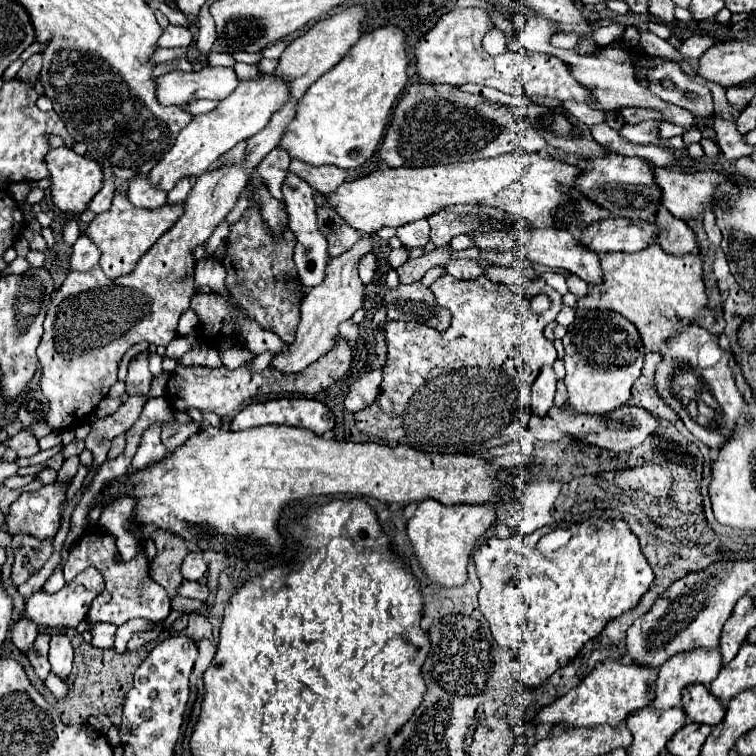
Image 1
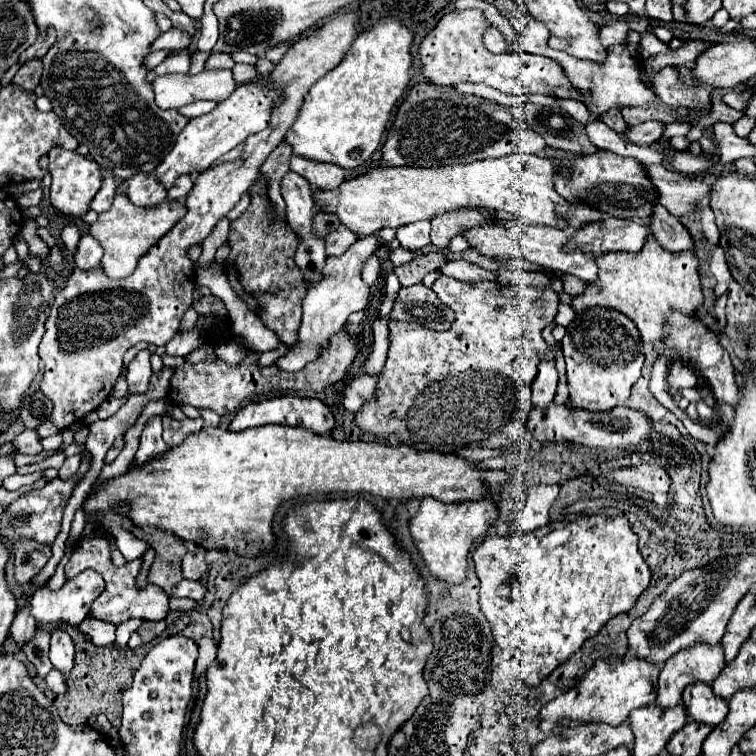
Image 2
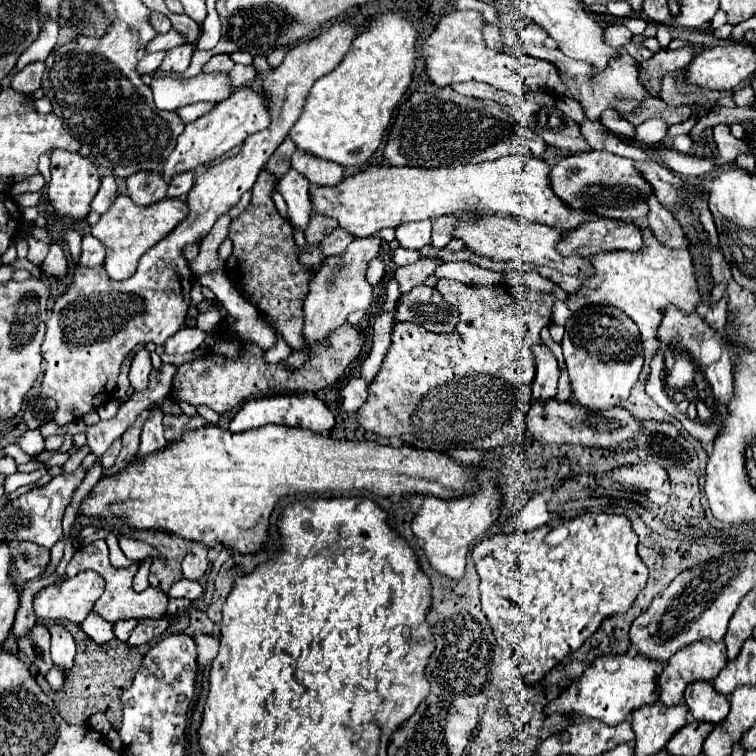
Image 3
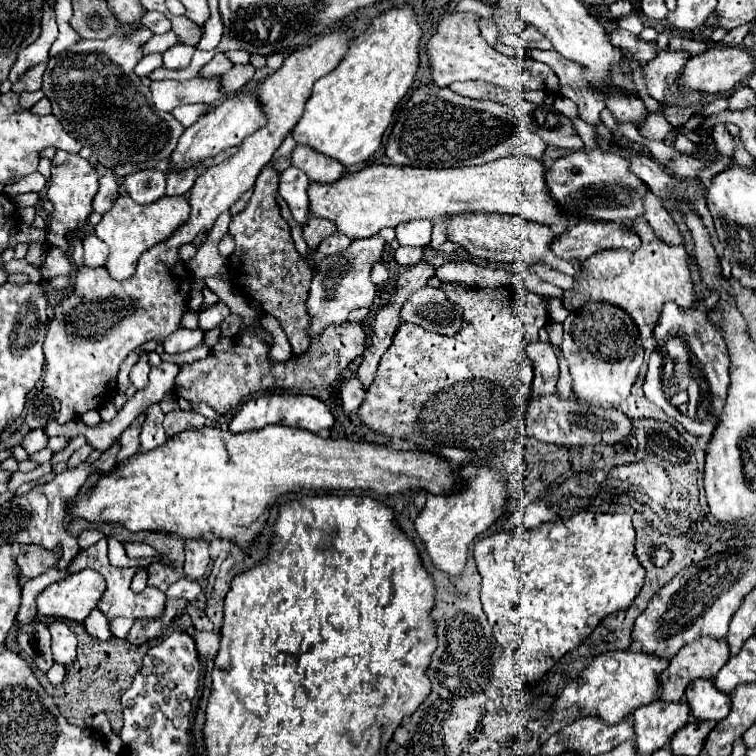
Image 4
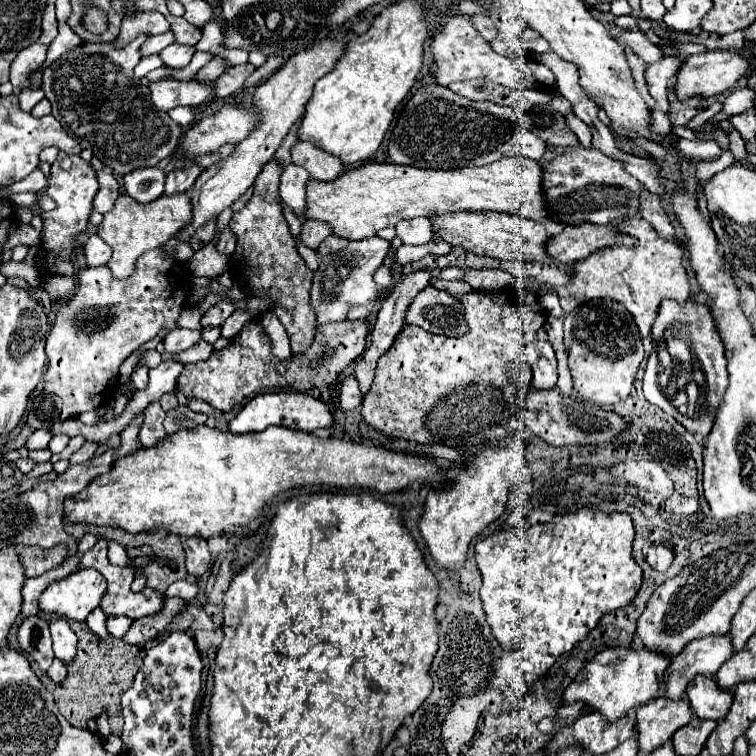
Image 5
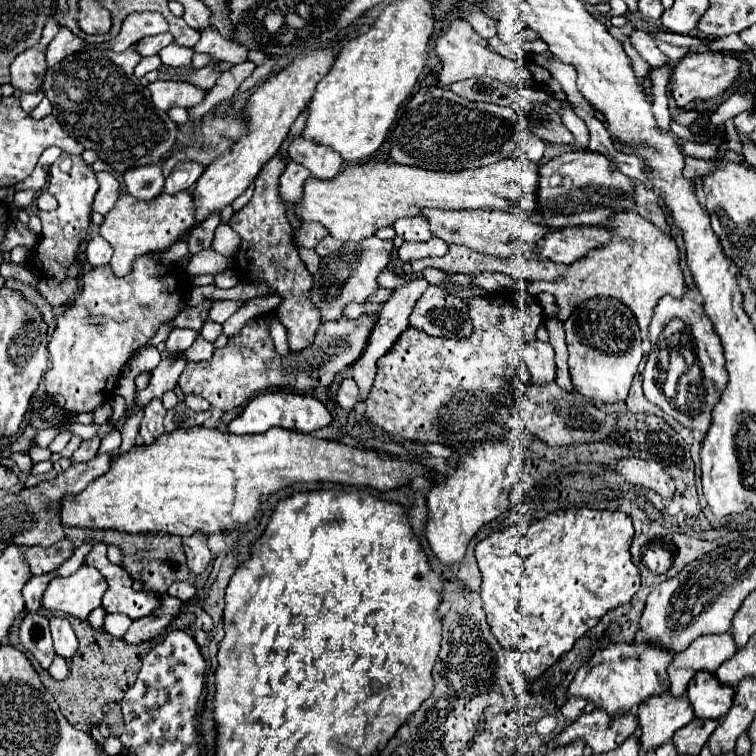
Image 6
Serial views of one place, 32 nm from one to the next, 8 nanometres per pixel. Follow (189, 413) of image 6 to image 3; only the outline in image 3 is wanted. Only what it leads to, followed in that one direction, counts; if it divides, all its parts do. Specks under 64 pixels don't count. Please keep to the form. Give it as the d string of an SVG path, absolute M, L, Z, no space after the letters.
M164 416L164 438L168 444L172 444L172 440L180 440L182 434L190 432L190 430L198 430L206 424L206 420L202 416Z

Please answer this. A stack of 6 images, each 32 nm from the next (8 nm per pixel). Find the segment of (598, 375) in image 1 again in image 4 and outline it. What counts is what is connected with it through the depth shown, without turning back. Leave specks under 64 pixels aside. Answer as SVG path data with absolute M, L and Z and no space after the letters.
M588 302L576 312L570 312L564 322L562 352L574 380L574 396L580 402L602 408L612 408L630 396L630 388L634 386L644 360L636 324L624 310L608 302Z

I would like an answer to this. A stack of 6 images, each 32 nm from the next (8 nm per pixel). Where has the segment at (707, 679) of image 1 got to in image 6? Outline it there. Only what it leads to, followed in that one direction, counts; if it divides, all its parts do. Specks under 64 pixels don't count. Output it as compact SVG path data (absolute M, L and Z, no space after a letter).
M726 632L724 636L704 636L696 640L684 652L680 652L680 656L674 656L674 660L670 662L668 694L680 698L696 672L714 674L722 662L734 656L734 652L736 646L730 632Z

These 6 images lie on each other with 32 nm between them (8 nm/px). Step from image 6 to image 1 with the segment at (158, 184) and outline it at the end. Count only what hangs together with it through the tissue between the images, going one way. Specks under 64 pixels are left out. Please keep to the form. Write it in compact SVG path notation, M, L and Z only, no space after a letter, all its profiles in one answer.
M134 178L128 186L128 200L138 206L138 208L146 208L146 210L156 210L166 206L166 194L164 192L156 192L156 188L152 188L148 184L146 178Z

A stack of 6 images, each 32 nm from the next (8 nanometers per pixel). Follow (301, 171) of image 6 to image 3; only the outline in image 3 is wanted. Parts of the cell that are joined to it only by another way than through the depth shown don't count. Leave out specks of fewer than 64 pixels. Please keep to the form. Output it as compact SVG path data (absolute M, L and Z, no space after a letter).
M292 168L280 178L278 190L288 204L288 222L292 228L306 232L310 216L312 216L312 202L310 202L310 182L296 174Z

